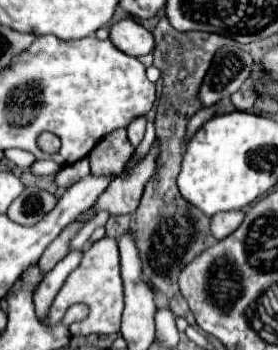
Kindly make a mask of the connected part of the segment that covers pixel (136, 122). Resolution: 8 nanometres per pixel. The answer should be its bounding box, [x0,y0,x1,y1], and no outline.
[127,116,147,146]

